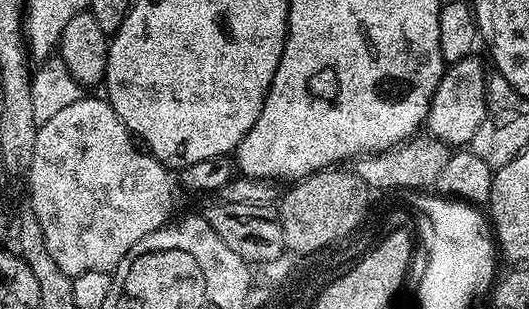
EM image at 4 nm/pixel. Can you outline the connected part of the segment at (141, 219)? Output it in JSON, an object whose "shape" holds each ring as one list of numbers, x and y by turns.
{"shape":[[82,97,39,125,37,145,33,145,33,165,25,176,31,190,29,206,41,225,45,245,53,253,53,261,72,277,90,271,114,272,137,241,166,227,172,218,171,179,173,183,172,172,137,146,131,132,103,97]]}

